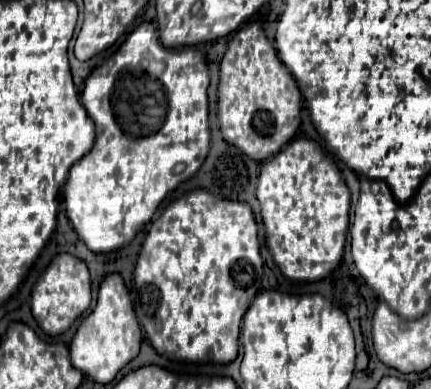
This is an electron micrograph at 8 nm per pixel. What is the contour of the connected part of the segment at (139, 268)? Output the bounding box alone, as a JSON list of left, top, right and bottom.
[133,190,263,364]

